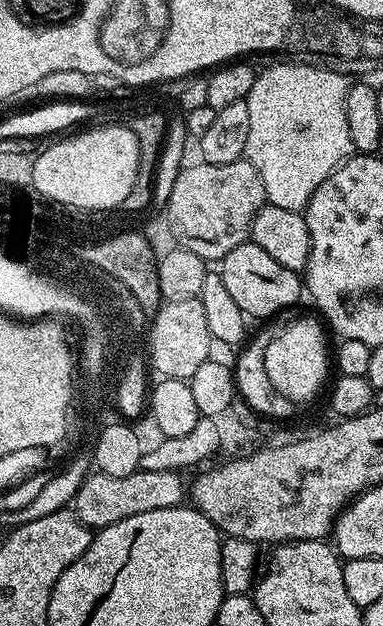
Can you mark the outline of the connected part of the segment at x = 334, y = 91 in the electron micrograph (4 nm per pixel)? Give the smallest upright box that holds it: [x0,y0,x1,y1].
[245,61,355,212]

